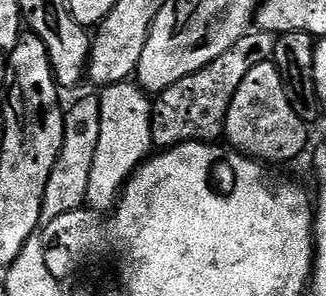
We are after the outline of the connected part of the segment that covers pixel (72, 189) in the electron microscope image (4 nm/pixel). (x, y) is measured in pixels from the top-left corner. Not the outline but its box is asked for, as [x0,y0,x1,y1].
[43,96,101,221]

